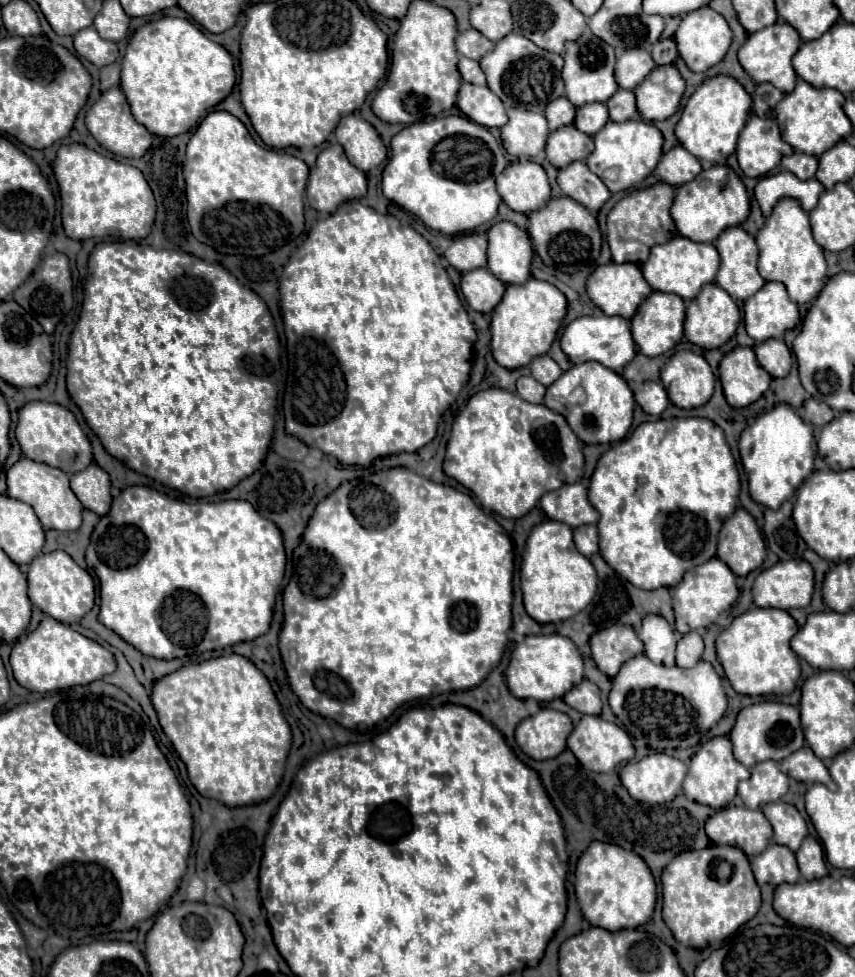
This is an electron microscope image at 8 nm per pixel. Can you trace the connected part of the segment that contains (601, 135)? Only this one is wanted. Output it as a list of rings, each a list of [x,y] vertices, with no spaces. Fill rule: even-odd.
[[[639,118],[625,122],[607,122],[595,136],[595,150],[587,158],[587,166],[593,174],[597,174],[609,192],[637,190],[647,180],[647,176],[655,170],[657,162],[663,154],[663,134],[653,124],[647,124]]]

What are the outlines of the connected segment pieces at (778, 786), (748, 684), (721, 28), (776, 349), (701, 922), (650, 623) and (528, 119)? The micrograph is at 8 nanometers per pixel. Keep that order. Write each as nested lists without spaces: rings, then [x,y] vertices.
[[[765,760],[751,768],[751,778],[739,784],[739,796],[747,808],[779,800],[789,790],[789,776],[779,770],[779,762]]]
[[[751,608],[737,616],[717,638],[717,658],[731,686],[749,696],[791,694],[801,674],[799,658],[789,646],[797,630],[799,626],[789,612],[779,608]]]
[[[703,6],[695,12],[689,12],[683,16],[677,32],[675,32],[675,42],[677,42],[677,50],[679,50],[679,56],[685,60],[685,64],[693,70],[693,72],[705,72],[709,70],[711,66],[715,66],[729,50],[731,46],[731,38],[733,38],[733,32],[727,24],[727,20],[715,12],[713,8],[709,6]]]
[[[765,340],[761,344],[755,344],[755,356],[759,364],[773,376],[773,378],[783,378],[791,370],[791,350],[783,340]]]
[[[711,844],[703,850],[677,854],[663,870],[661,884],[665,924],[677,942],[697,950],[721,944],[741,924],[749,922],[761,906],[761,892],[753,878],[749,860],[733,846]]]
[[[645,616],[639,638],[645,644],[645,656],[649,656],[649,660],[675,666],[675,630],[663,616]]]
[[[509,108],[507,116],[509,122],[501,128],[501,140],[505,150],[511,156],[535,158],[545,148],[549,136],[545,116],[521,108]]]

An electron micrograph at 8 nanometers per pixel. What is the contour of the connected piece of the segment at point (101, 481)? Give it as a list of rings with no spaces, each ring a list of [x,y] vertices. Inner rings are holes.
[[[89,464],[89,468],[73,474],[71,488],[87,510],[91,510],[99,516],[105,516],[105,512],[109,512],[111,482],[109,482],[109,474],[103,468],[99,468],[97,464]]]

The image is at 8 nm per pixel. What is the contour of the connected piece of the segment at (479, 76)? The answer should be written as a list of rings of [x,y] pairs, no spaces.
[[[465,56],[459,58],[459,72],[463,76],[465,82],[471,82],[471,84],[485,84],[485,72],[481,70],[479,62],[477,60],[469,60]]]

